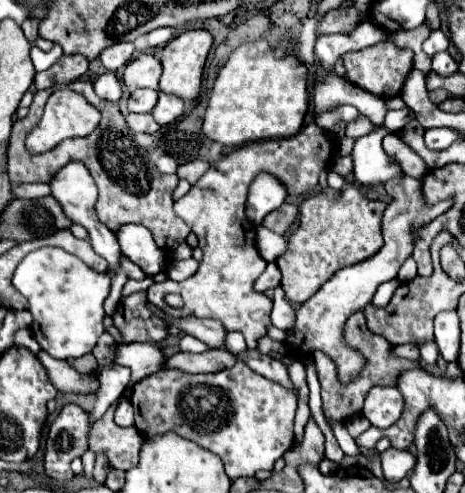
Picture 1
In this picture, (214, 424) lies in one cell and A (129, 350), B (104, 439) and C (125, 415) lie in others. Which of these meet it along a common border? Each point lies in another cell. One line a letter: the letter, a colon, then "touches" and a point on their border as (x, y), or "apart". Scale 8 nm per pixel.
A: touches (147, 376)
B: touches (140, 430)
C: touches (134, 412)

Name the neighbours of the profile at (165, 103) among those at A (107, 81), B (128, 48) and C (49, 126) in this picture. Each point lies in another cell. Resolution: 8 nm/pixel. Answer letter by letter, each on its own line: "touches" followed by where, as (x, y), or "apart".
A: apart
B: apart
C: apart

